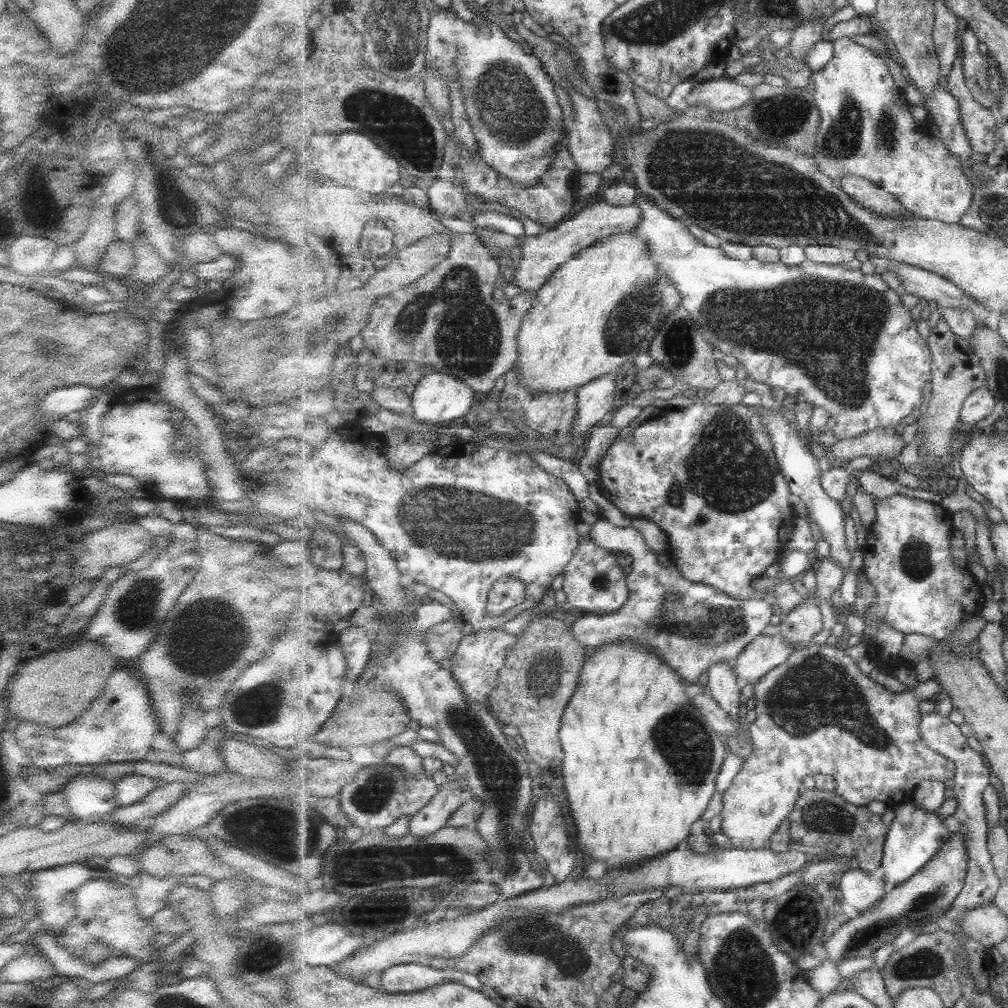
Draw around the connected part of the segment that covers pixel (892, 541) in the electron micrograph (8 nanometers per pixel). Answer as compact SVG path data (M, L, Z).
M898 493L875 499L873 503L876 517L867 529L866 541L861 551L862 568L875 585L878 597L865 614L862 641L877 645L876 634L881 623L887 623L888 627L899 629L906 634L923 634L937 641L950 638L971 615L981 612L986 601L983 597L983 583L972 576L969 566L961 569L953 562L951 534L955 529L951 524L951 513L939 503Z

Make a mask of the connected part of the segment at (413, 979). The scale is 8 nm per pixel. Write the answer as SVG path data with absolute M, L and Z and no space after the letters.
M409 963L395 965L383 971L379 989L391 994L415 993L451 981L477 990L481 990L483 986L476 974L453 968L435 969L423 963Z

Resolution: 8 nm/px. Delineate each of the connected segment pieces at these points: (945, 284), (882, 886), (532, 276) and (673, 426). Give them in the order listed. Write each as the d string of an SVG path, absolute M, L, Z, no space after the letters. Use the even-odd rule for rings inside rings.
M891 261L892 270L896 272L902 282L905 293L933 300L938 307L971 309L979 325L987 325L985 317L989 314L988 308L971 298L962 288L959 288L947 277L913 266L904 262Z
M854 867L844 873L840 883L833 885L833 888L836 897L834 902L849 918L869 913L887 895L887 882L879 874L867 874Z
M592 202L568 219L563 220L554 229L542 230L535 236L519 236L518 246L521 248L521 261L515 264L515 273L509 283L521 288L523 293L531 290L538 291L555 271L582 250L591 248L594 244L599 244L600 240L614 234L636 230L636 227L641 224L642 216L643 211L635 205L617 207L607 202L595 204Z
M694 403L687 408L667 408L652 419L643 421L634 430L630 438L619 440L609 451L603 453L601 465L595 470L599 471L600 491L608 500L620 509L630 519L640 518L652 520L668 535L671 547L672 563L682 572L687 580L711 585L713 588L726 592L729 596L739 600L751 600L755 596L760 596L754 588L753 582L759 577L763 577L765 570L773 566L775 562L781 560L783 547L789 542L789 536L795 528L797 514L789 502L791 489L786 477L779 468L773 442L770 433L763 426L759 410L752 409L740 404L735 405L713 405Z

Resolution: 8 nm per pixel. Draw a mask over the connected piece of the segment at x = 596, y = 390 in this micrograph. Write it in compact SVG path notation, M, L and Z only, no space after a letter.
M606 374L579 389L579 416L575 420L575 438L605 423L614 412L617 384L616 374Z

